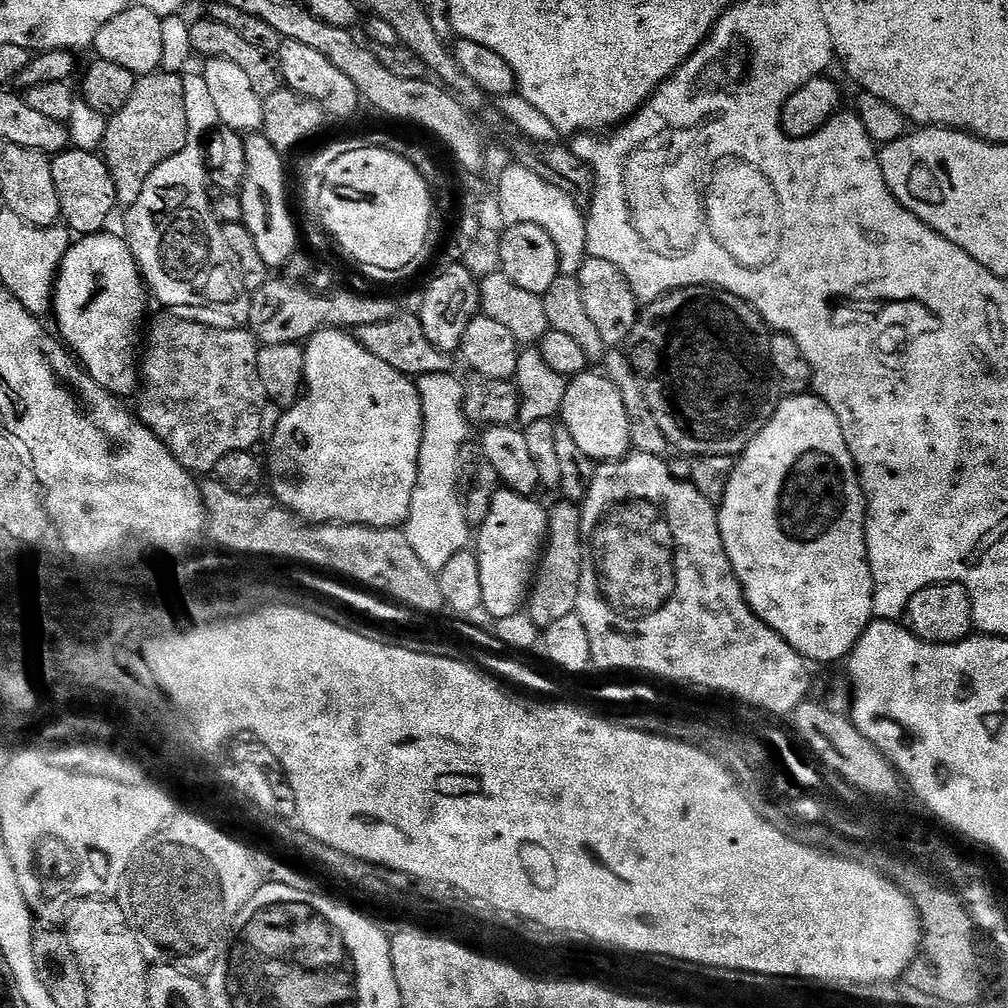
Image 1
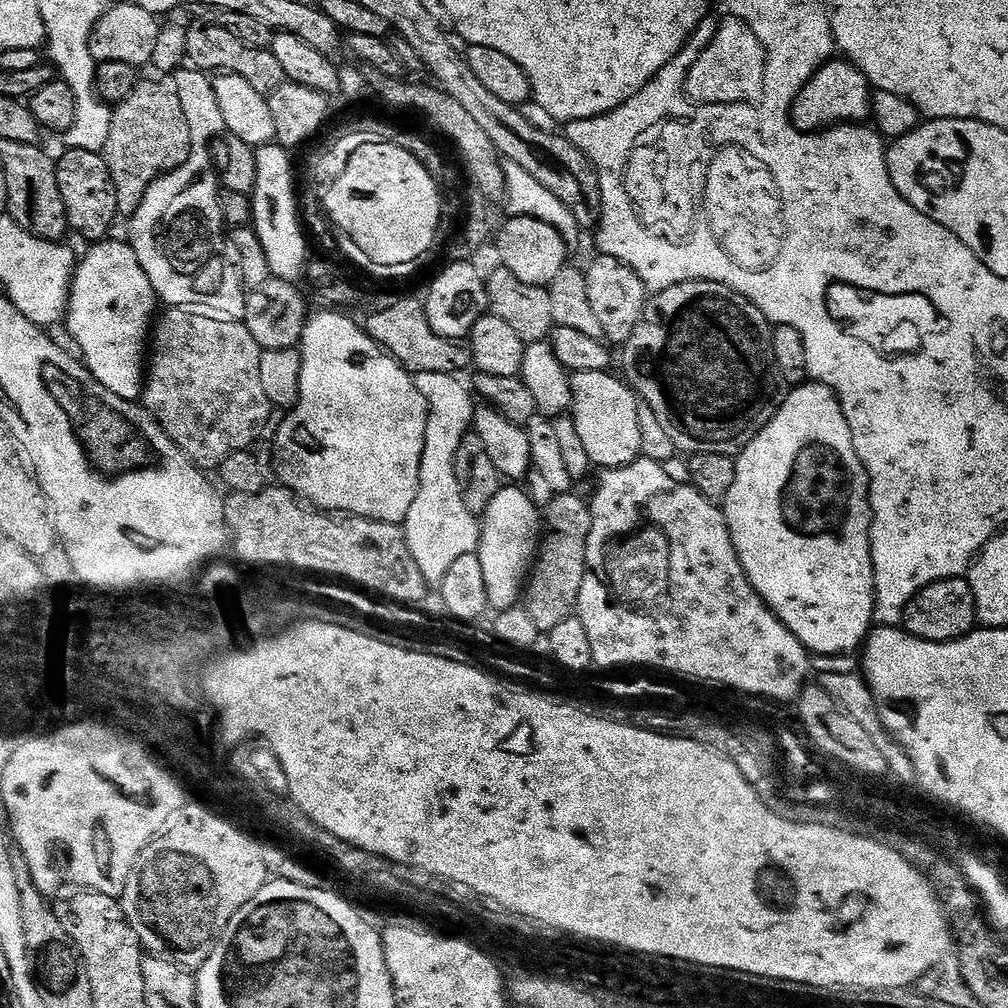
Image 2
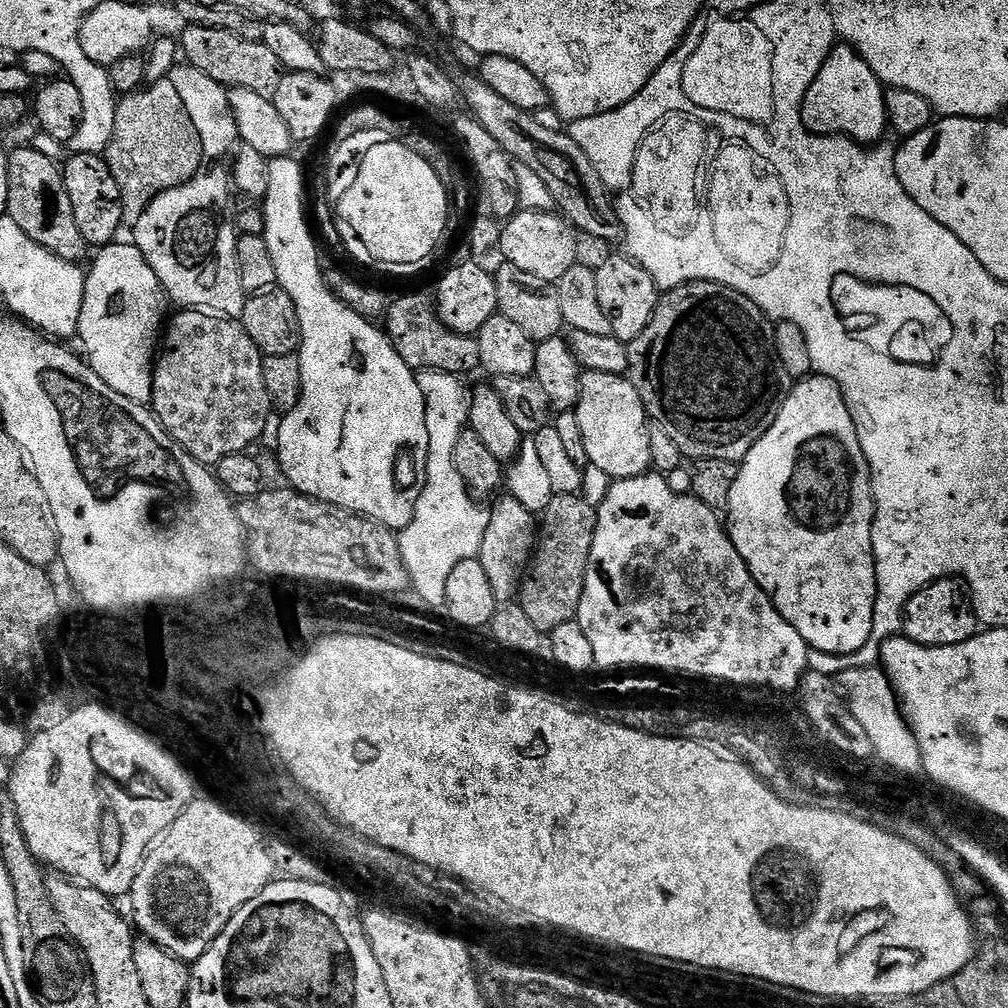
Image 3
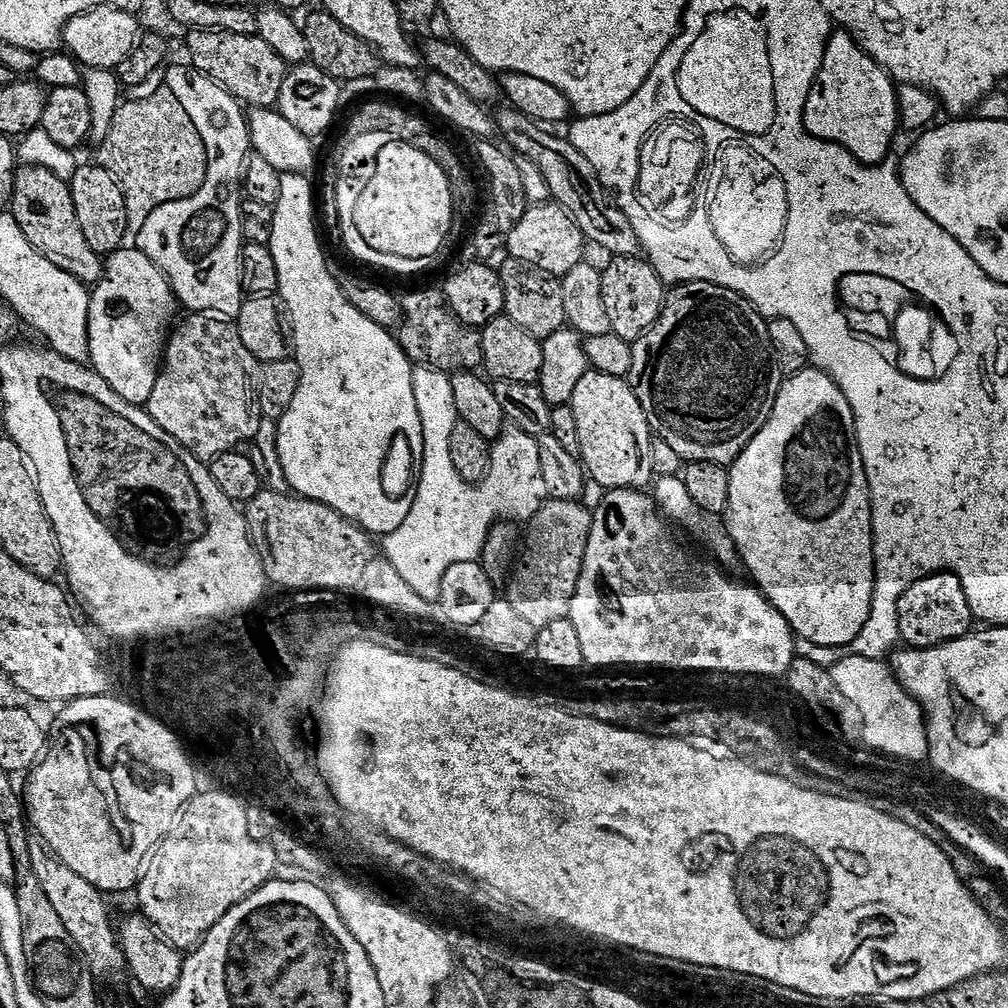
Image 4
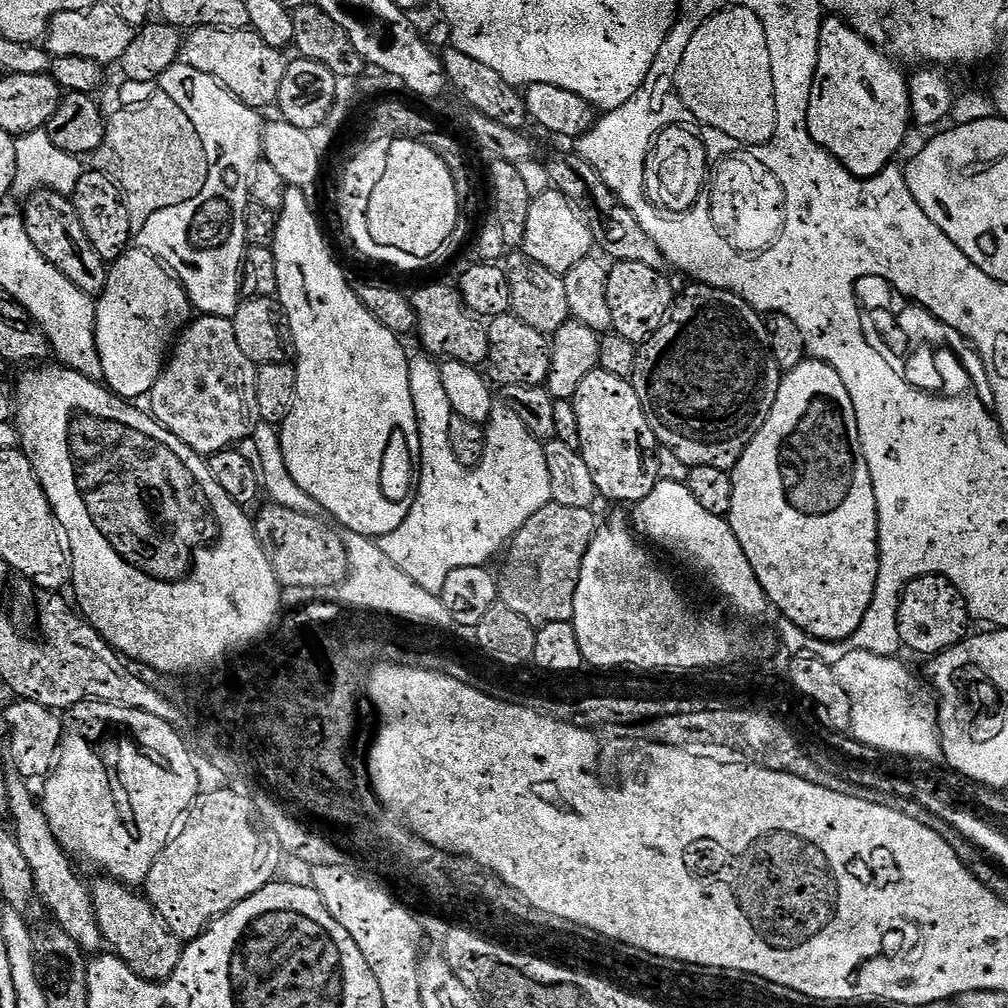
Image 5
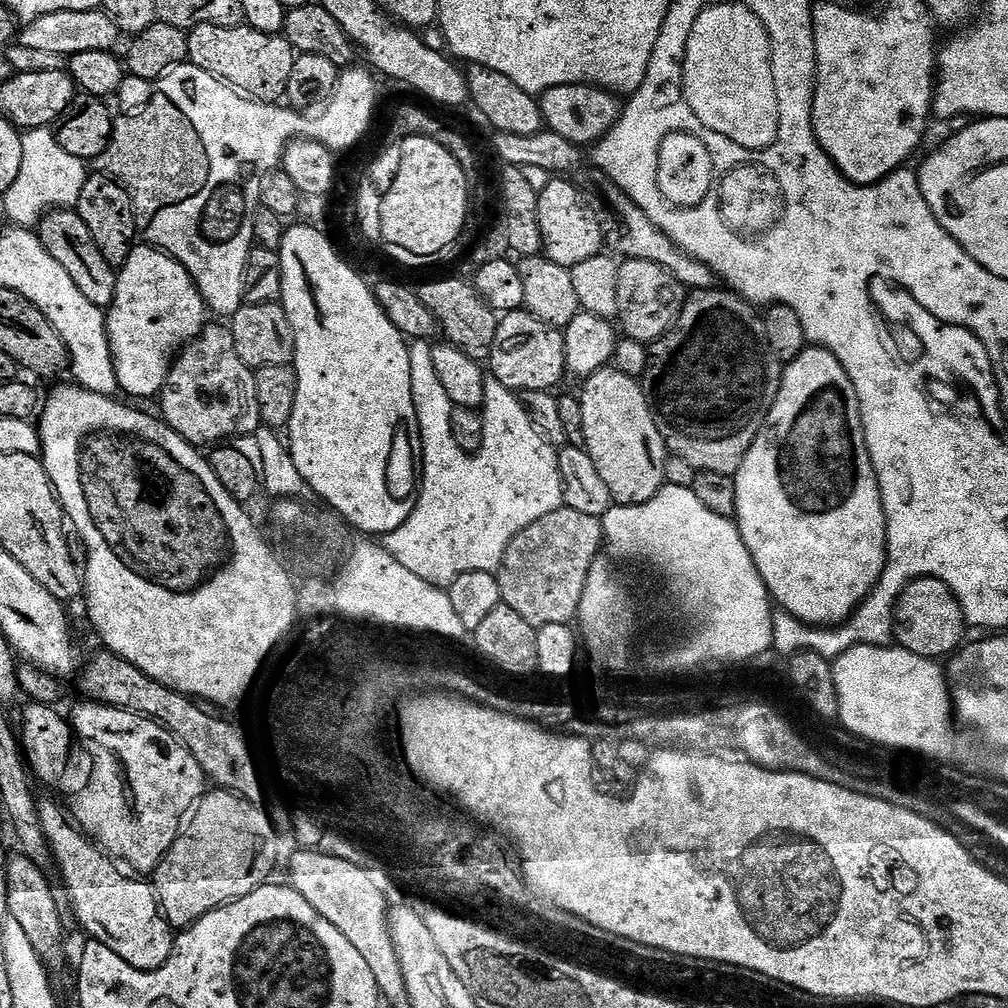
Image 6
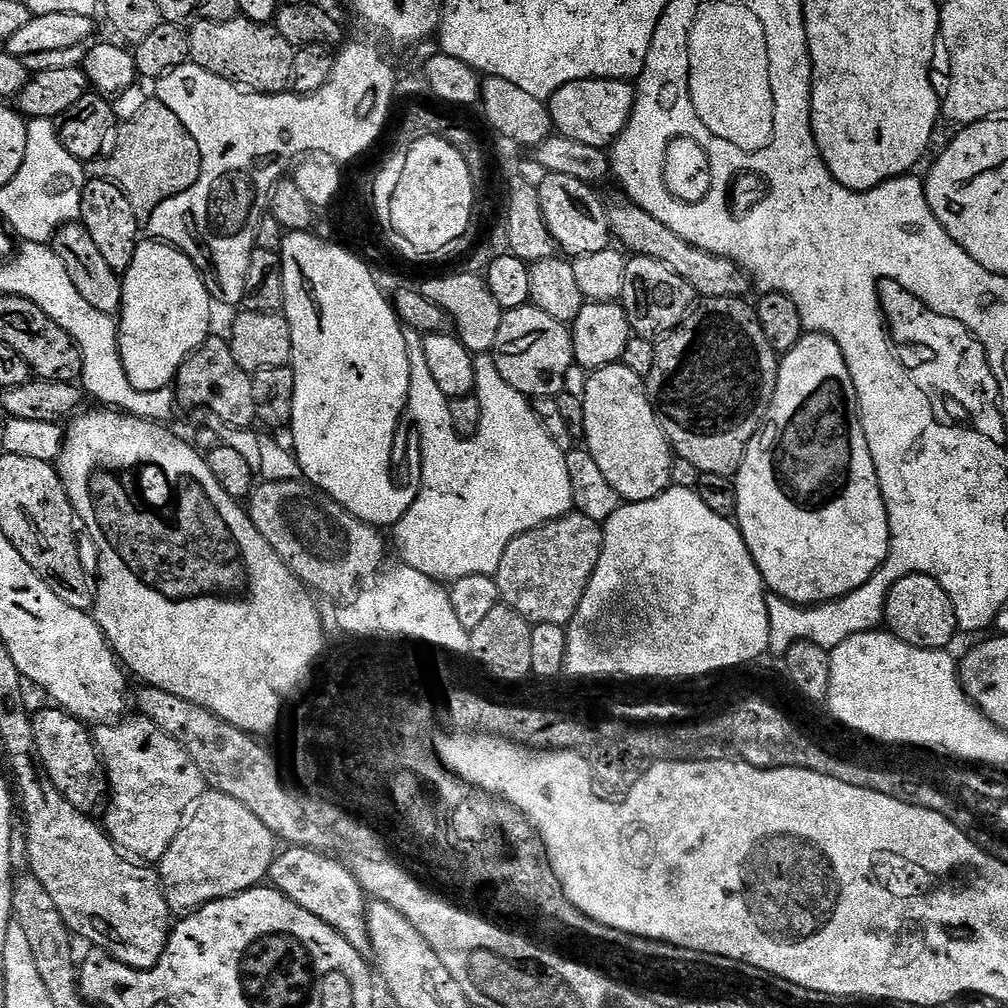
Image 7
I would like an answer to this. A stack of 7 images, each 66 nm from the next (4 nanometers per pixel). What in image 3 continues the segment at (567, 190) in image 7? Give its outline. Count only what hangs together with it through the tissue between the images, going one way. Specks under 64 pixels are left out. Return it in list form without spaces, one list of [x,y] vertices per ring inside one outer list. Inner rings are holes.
[[[521,210],[508,220],[503,221],[500,229],[499,245],[507,263],[518,270],[530,274],[541,285],[555,285],[570,270],[570,266],[578,263],[576,256],[577,229],[573,228],[563,215],[555,211],[530,212]]]

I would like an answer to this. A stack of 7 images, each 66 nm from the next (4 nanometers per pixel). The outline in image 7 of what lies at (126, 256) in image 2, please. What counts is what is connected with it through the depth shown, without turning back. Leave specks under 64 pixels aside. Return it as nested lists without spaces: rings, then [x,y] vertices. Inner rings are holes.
[[[151,238],[137,243],[134,262],[122,274],[122,302],[118,313],[120,357],[134,390],[149,392],[169,387],[184,361],[213,335],[211,295],[205,273],[173,244]]]

